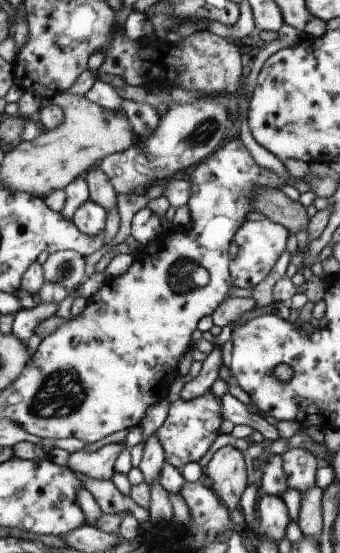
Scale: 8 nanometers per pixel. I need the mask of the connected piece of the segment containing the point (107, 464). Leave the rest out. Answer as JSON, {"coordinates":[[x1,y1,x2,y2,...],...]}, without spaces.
{"coordinates":[[125,442,102,446,96,452,77,451,69,454,67,468,74,473,81,473,93,480,111,481,114,462,123,449]]}

